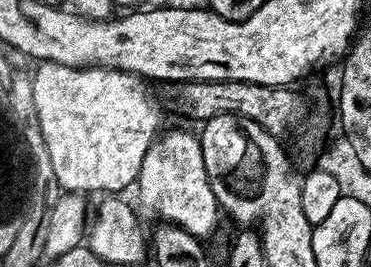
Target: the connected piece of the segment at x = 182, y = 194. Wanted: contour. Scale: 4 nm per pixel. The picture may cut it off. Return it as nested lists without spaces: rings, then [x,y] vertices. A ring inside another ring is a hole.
[[[176,129],[173,133],[161,132],[142,159],[140,175],[136,178],[135,192],[140,192],[139,208],[160,217],[161,222],[177,225],[190,235],[207,239],[216,229],[218,206],[214,191],[210,191],[210,179],[206,175],[206,163],[202,163],[202,147],[195,132]]]

